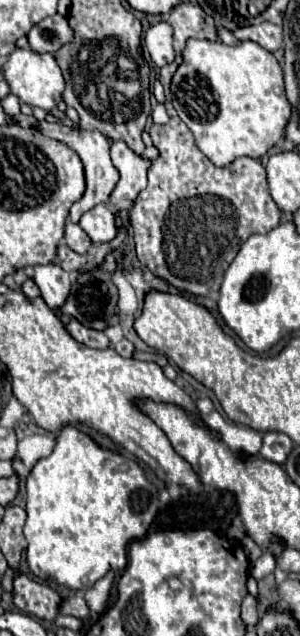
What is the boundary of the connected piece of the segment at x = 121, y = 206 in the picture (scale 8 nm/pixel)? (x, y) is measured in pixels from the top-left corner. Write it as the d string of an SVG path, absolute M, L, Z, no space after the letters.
M123 140L111 142L111 160L119 170L121 178L109 202L113 206L117 226L121 226L121 224L129 224L131 202L143 190L143 186L147 186L147 172L151 168L151 160L135 154Z

